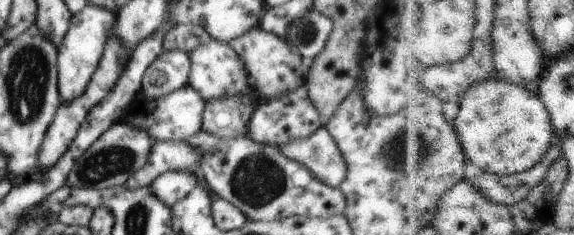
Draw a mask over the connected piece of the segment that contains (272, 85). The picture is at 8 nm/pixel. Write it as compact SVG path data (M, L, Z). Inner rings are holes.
M254 27L238 38L229 42L230 46L238 52L242 58L245 70L249 75L254 89L259 96L266 96L262 99L281 98L286 92L294 92L301 87L300 82L305 82L308 76L308 66L302 64L301 54L290 47L290 45L274 34L266 34L264 30Z

